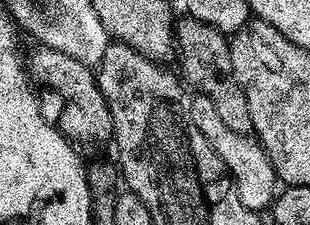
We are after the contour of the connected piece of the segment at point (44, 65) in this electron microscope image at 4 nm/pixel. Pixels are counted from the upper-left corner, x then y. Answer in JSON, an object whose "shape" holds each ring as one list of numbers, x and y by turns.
{"shape":[[45,46,33,48,33,52,27,53,26,56,29,77,37,85,40,83,45,84,48,88,53,88,68,103,68,112,76,119,77,141,75,140,75,143,80,145,88,144,91,140,111,141,113,139,112,115,108,109,106,98,96,81,96,72,91,67,78,62,76,58,72,58,69,54,64,54,60,50]]}

